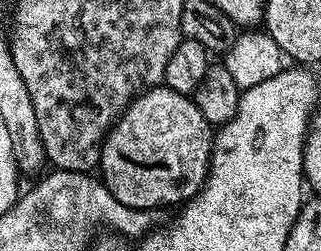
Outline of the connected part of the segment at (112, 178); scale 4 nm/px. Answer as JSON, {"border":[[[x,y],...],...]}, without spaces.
{"border":[[[160,84],[132,100],[108,130],[99,151],[98,169],[103,170],[101,181],[111,195],[121,200],[121,204],[134,210],[158,211],[159,206],[178,207],[194,198],[203,187],[211,163],[212,141],[213,128],[205,116],[201,116],[197,104],[188,95],[178,94]]]}

